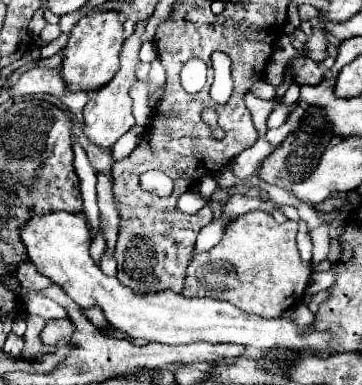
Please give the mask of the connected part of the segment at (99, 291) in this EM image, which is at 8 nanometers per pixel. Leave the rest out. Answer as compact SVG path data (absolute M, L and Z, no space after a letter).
M50 212L32 214L28 222L20 226L20 238L28 250L30 260L36 264L38 272L48 276L54 284L62 286L66 294L82 308L100 306L106 320L126 332L130 338L144 338L162 344L192 344L192 342L232 342L254 346L258 350L290 350L304 352L314 350L316 356L332 354L330 332L320 332L314 328L300 328L292 318L262 318L256 314L246 314L234 304L206 300L206 298L186 298L174 292L160 292L152 296L136 296L130 288L122 286L116 276L108 276L90 256L90 232L86 220L72 212Z

